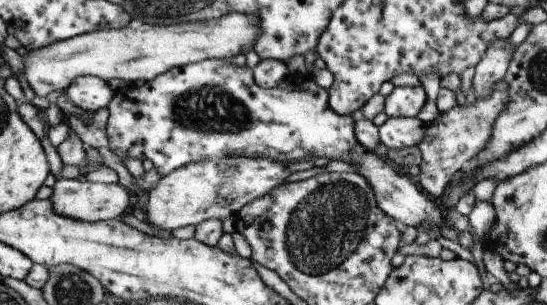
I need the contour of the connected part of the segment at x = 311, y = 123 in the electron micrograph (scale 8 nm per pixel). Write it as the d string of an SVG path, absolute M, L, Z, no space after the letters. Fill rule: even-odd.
M204 59L188 63L144 81L140 87L128 85L122 90L115 90L107 104L105 134L110 152L122 159L132 157L142 161L148 158L160 177L198 159L263 158L286 166L288 163L325 156L329 160L342 160L354 165L357 168L355 173L365 178L378 208L391 216L401 228L412 226L420 230L420 224L428 223L439 231L444 226L445 212L439 210L437 202L432 204L430 196L420 194L414 179L399 175L393 165L388 165L375 153L366 150L354 136L355 121L350 115L336 114L328 106L327 90L320 88L309 74L289 73L277 87L265 89L253 81L253 72L246 65L235 67L227 61L228 59Z

